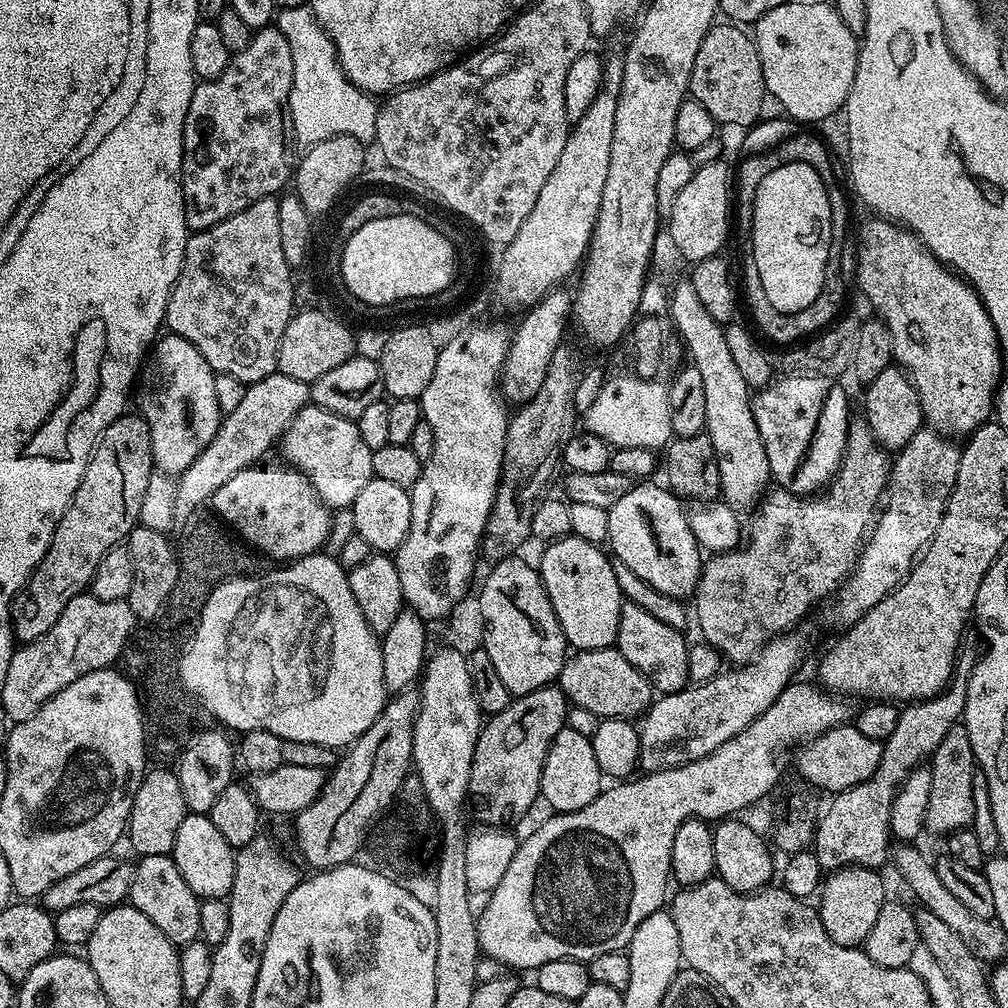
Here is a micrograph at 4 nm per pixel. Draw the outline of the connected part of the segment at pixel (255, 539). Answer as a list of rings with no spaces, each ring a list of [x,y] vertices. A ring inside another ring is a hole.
[[[258,463],[246,470],[238,470],[230,482],[222,482],[222,486],[211,498],[213,508],[246,543],[260,552],[265,552],[272,562],[291,562],[301,560],[304,556],[319,553],[327,545],[332,526],[333,509],[322,502],[322,498],[314,490],[314,486],[296,468],[287,463]]]

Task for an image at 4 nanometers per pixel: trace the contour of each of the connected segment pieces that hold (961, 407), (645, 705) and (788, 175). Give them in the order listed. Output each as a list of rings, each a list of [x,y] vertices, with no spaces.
[[[871,218],[860,228],[860,249],[856,252],[856,280],[872,303],[877,317],[890,330],[892,358],[903,367],[920,395],[924,419],[941,436],[967,437],[982,424],[989,423],[994,412],[996,389],[1000,387],[1002,357],[1000,340],[986,314],[979,294],[962,276],[957,276],[933,252],[929,252],[913,232],[890,220]]]
[[[619,648],[580,650],[572,655],[565,659],[558,677],[558,686],[569,705],[590,710],[599,718],[636,718],[648,711],[654,699],[654,689],[641,672],[626,662]]]
[[[790,161],[767,174],[753,198],[750,230],[750,250],[770,306],[779,312],[801,312],[810,308],[824,289],[833,245],[828,188],[817,170],[806,162]]]

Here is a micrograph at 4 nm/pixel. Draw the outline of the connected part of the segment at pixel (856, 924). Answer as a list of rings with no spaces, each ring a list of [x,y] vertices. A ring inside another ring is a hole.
[[[838,868],[823,881],[818,893],[818,911],[826,934],[843,948],[860,948],[870,934],[874,921],[878,919],[878,910],[882,910],[886,893],[881,873],[875,868]]]

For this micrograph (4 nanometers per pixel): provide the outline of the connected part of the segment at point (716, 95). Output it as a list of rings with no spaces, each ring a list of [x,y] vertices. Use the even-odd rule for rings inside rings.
[[[720,22],[702,38],[698,54],[694,54],[694,70],[690,74],[688,91],[715,118],[717,125],[737,124],[747,129],[761,119],[766,93],[762,78],[762,62],[758,58],[755,39],[743,27],[732,22]]]

